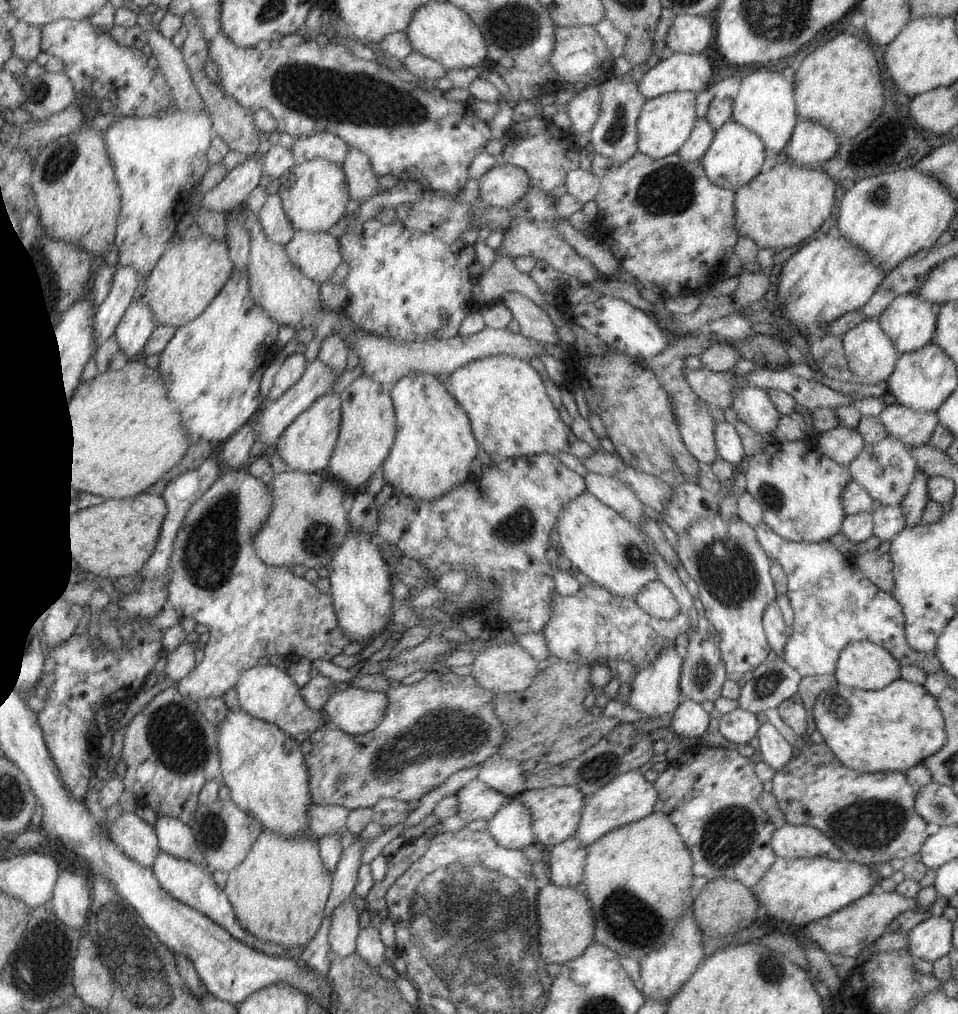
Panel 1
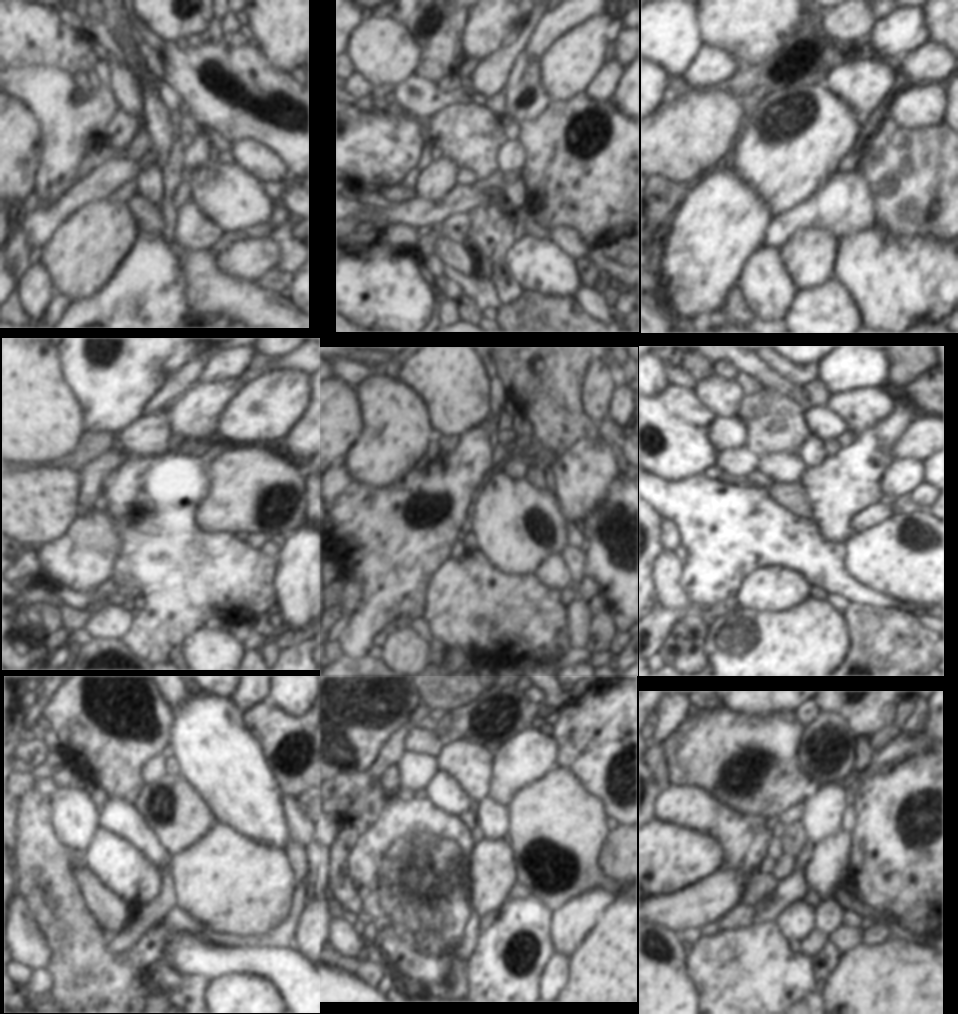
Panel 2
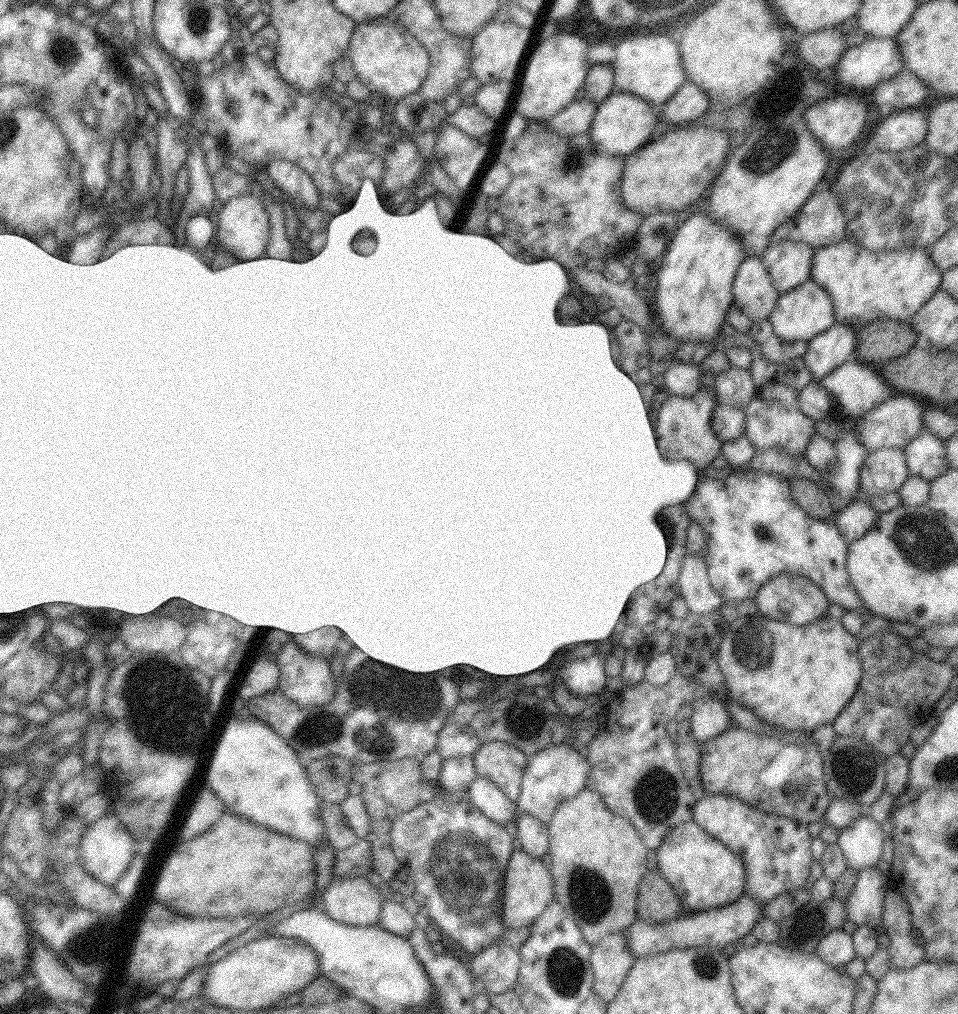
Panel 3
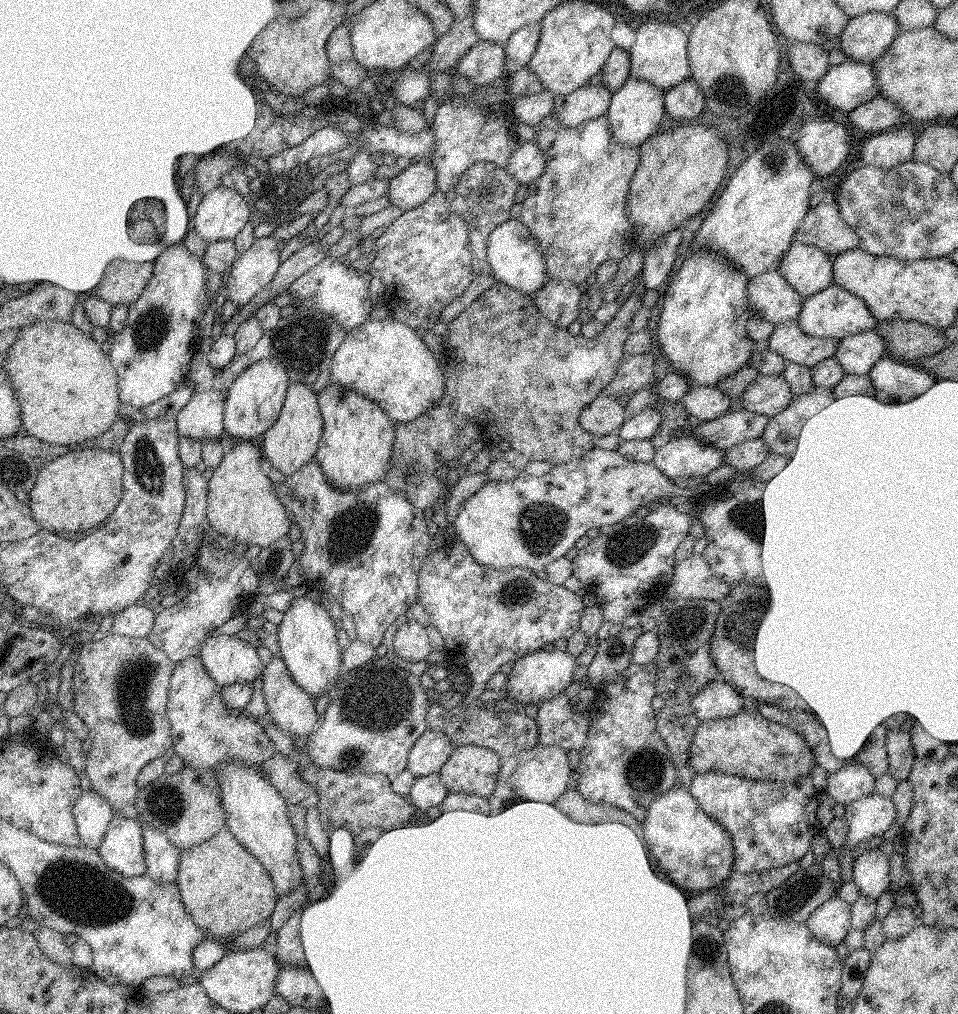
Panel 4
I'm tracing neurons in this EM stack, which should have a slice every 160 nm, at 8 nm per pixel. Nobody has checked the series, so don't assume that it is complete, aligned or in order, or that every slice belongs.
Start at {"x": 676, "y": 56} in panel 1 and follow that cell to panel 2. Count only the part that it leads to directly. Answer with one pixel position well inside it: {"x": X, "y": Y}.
{"x": 554, "y": 23}

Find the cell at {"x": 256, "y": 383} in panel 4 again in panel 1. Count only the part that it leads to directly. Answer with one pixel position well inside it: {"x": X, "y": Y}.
{"x": 310, "y": 440}

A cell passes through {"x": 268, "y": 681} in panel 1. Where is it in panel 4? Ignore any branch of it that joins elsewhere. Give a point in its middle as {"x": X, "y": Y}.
{"x": 228, "y": 661}

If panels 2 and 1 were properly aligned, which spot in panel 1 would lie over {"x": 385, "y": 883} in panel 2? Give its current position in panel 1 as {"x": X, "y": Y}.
{"x": 430, "y": 915}

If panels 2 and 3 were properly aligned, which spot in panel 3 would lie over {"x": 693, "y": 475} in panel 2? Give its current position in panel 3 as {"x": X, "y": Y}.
{"x": 710, "y": 464}

